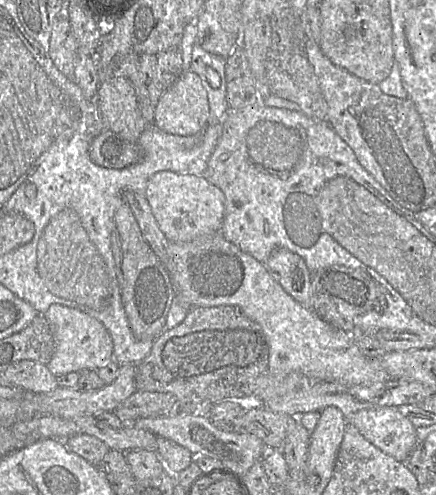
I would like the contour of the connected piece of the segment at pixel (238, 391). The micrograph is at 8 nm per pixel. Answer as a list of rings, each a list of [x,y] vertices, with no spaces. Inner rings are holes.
[[[236,306],[191,307],[191,309],[188,311],[186,318],[176,327],[174,327],[172,329],[165,330],[154,341],[152,349],[151,349],[150,353],[147,355],[147,357],[142,362],[137,364],[136,387],[137,387],[137,391],[171,393],[177,397],[179,404],[214,405],[214,404],[217,404],[217,403],[223,402],[223,401],[244,401],[247,404],[247,401],[248,401],[248,404],[250,404],[250,407],[262,407],[262,406],[256,406],[256,398],[255,398],[256,385],[258,384],[262,375],[264,375],[268,371],[268,363],[269,363],[269,345],[267,343],[267,339],[266,339],[266,336],[263,332],[263,329],[261,328],[261,326],[258,323],[256,323],[255,321],[250,319],[248,316],[246,316],[240,308],[238,308]]]

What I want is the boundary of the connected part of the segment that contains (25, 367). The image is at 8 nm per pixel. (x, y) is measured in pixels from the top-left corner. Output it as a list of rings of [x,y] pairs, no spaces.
[[[30,360],[10,365],[2,375],[26,392],[48,393],[58,387],[56,376],[49,371],[47,365]]]

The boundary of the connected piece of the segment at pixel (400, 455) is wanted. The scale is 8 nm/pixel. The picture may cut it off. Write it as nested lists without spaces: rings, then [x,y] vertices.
[[[396,407],[360,410],[347,421],[371,444],[400,462],[420,443],[417,428]]]

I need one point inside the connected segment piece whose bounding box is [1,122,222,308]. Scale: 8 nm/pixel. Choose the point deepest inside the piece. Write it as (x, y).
(72, 181)

